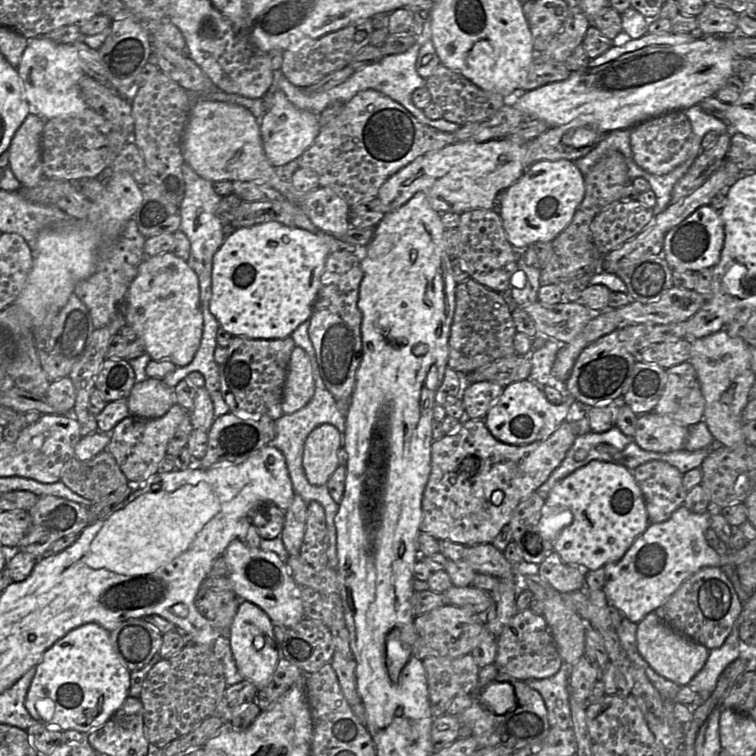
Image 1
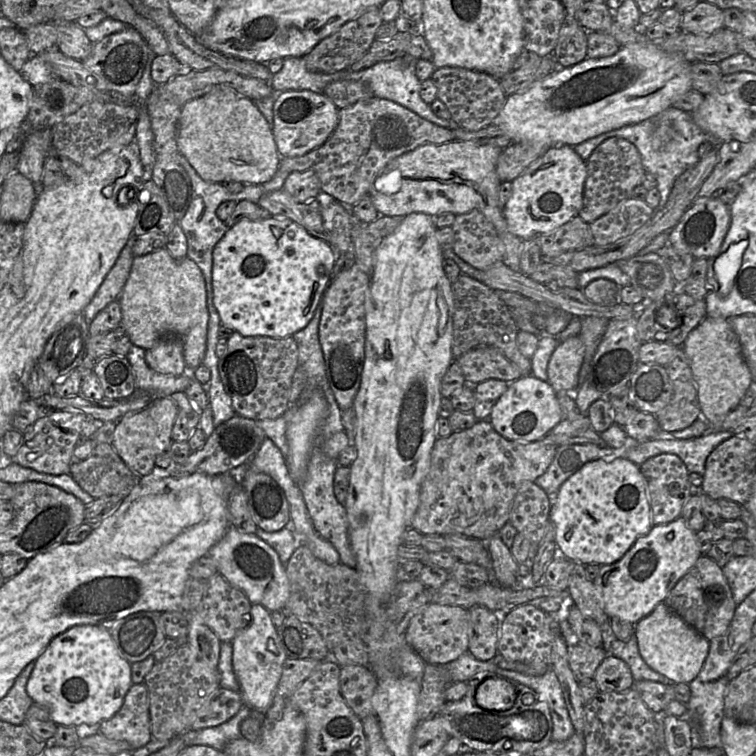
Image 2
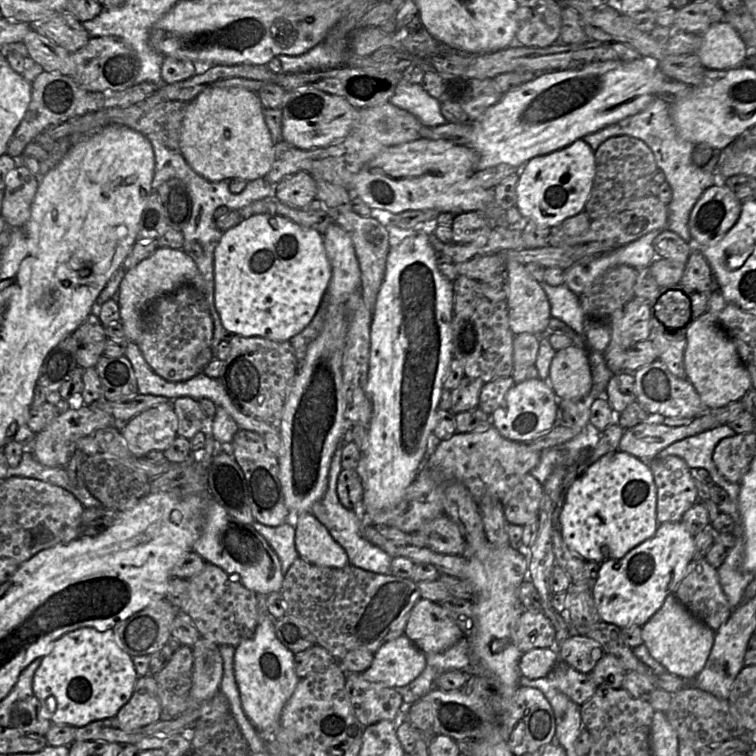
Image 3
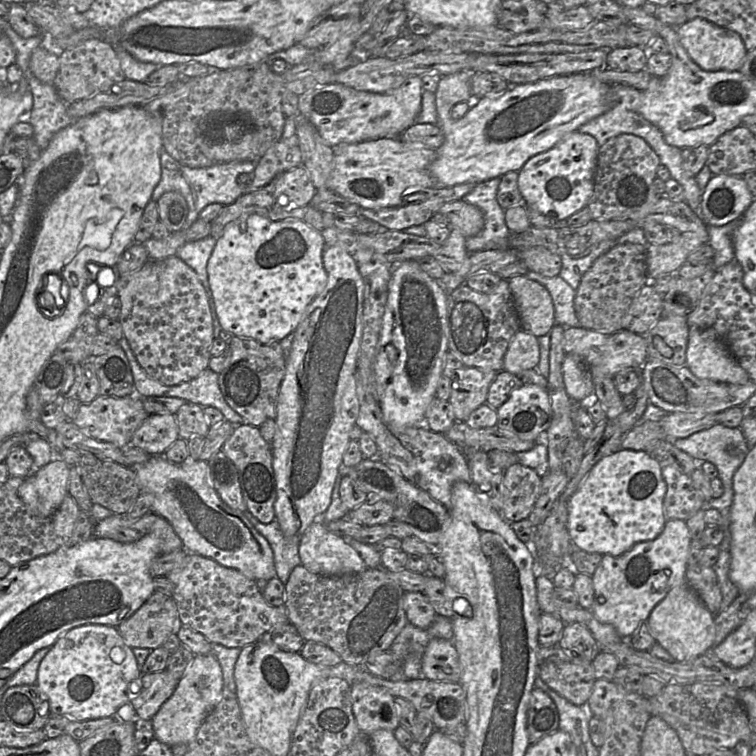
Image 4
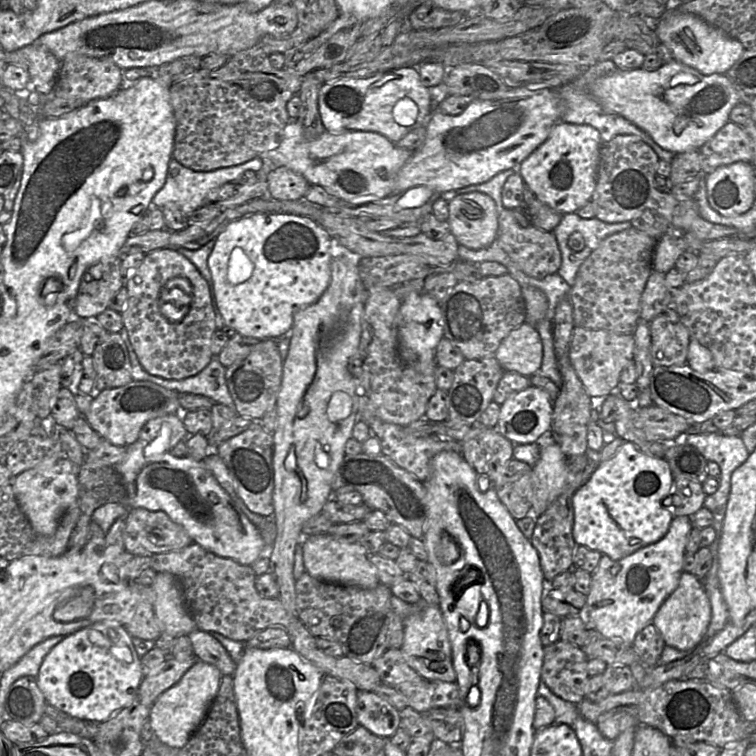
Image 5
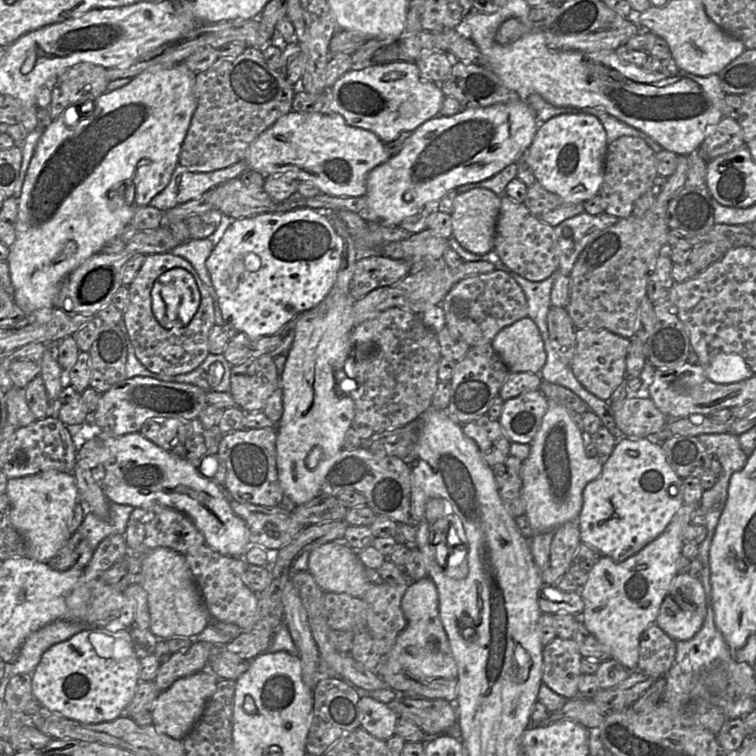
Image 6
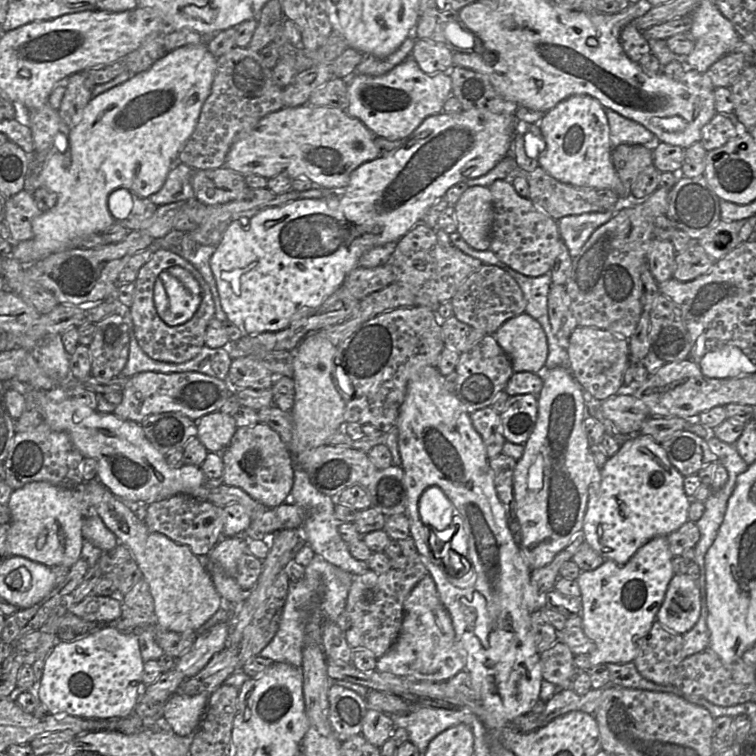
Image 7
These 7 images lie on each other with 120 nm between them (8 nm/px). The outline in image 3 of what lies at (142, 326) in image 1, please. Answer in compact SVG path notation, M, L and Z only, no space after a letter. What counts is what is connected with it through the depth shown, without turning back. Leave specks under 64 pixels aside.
M159 247L151 256L127 271L117 293L119 321L125 332L124 337L130 342L137 342L142 334L142 315L145 308L155 299L172 293L184 284L191 284L199 291L205 292L205 281L198 267L182 249Z

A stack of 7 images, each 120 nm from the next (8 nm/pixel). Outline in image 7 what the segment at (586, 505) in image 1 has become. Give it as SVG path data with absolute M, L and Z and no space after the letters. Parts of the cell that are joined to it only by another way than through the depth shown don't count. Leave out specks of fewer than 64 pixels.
M634 434L629 437L600 470L600 482L589 495L582 532L584 541L605 560L623 565L647 541L657 536L668 536L688 521L690 498L684 490L684 476L670 463L661 444L650 436Z

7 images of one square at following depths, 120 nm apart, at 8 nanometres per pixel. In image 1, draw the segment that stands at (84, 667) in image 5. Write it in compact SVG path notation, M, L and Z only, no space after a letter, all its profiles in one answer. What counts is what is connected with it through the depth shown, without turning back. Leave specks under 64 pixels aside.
M86 623L70 630L44 652L36 665L25 707L33 719L47 727L88 733L103 725L122 706L129 695L130 673L117 657L109 631L97 623Z

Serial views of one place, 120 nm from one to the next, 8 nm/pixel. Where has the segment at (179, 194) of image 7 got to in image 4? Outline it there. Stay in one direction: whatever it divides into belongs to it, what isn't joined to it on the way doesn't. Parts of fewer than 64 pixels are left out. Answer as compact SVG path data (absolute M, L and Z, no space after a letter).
M163 149L160 153L161 179L155 187L151 200L157 202L166 192L179 192L188 204L188 215L185 227L191 226L199 219L200 212L209 204L219 203L223 206L234 203L246 193L237 183L237 178L242 173L254 173L258 162L229 162L215 163L208 168L189 168L180 164Z

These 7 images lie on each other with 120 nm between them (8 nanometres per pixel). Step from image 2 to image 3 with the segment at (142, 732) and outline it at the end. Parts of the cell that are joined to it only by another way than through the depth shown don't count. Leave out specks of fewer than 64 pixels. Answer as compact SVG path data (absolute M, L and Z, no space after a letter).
M152 674L138 677L130 700L120 708L115 719L118 728L132 732L155 723L161 717L161 703Z

